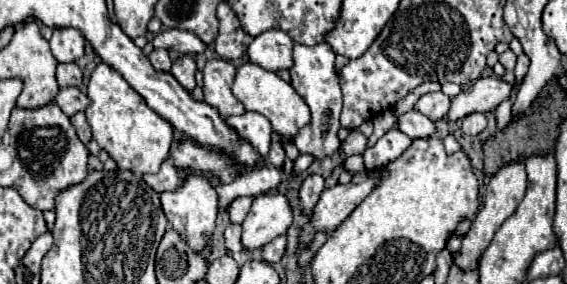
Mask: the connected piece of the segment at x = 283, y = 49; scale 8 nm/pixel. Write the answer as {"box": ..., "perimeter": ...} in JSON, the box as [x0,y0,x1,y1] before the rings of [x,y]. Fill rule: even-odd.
{"box":[247,30,295,70],"perimeter":[[[269,30],[251,42],[247,54],[253,64],[263,66],[265,70],[289,70],[293,68],[293,44],[295,42],[287,32]]]}

